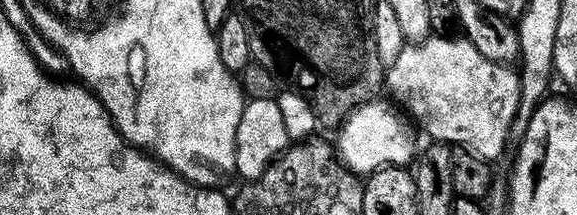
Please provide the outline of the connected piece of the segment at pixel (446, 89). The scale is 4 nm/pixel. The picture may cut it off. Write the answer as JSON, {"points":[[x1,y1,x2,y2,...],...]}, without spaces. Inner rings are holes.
{"points":[[429,36,422,41,405,44,398,58,387,66,384,85,413,113,412,121,418,127,421,125,430,134,430,139,456,144,486,160,494,160,504,152,521,99,518,71,487,60,487,56,483,56,479,48,464,36]]}

